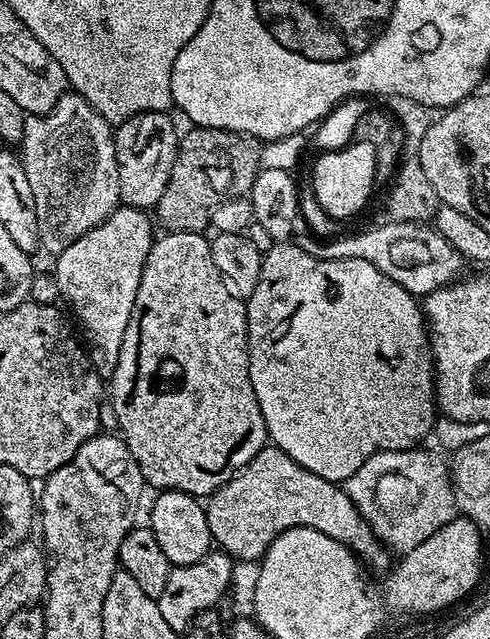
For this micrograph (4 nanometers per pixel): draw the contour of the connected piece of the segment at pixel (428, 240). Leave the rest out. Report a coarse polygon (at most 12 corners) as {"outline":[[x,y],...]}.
{"outline":[[409,222],[297,245],[321,260],[365,260],[422,297],[465,261]]}

